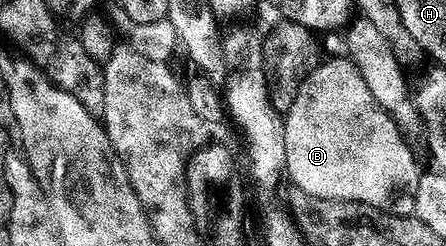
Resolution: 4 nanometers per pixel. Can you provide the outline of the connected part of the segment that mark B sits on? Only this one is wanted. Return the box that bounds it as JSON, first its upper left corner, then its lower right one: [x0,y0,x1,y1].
[284,56,420,212]

